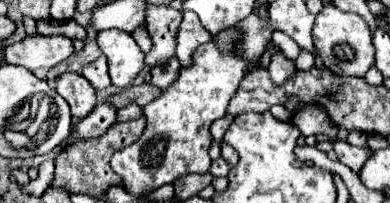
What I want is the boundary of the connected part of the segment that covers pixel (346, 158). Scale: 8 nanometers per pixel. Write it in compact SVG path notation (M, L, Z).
M343 140L333 142L333 150L337 152L339 162L349 166L353 172L361 172L359 168L363 168L365 160L369 160L369 156L371 156L369 148L357 148L357 146L351 146L351 144L343 142Z

